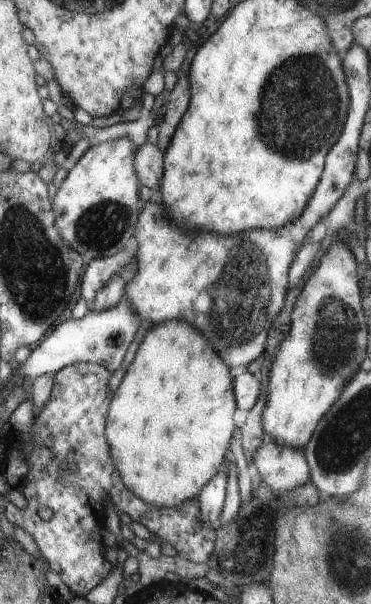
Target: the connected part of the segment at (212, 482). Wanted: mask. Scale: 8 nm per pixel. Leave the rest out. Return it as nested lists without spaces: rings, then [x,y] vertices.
[[[221,464],[218,472],[208,479],[197,494],[200,504],[200,520],[213,523],[218,520],[225,499],[225,488],[227,483],[227,464]]]

